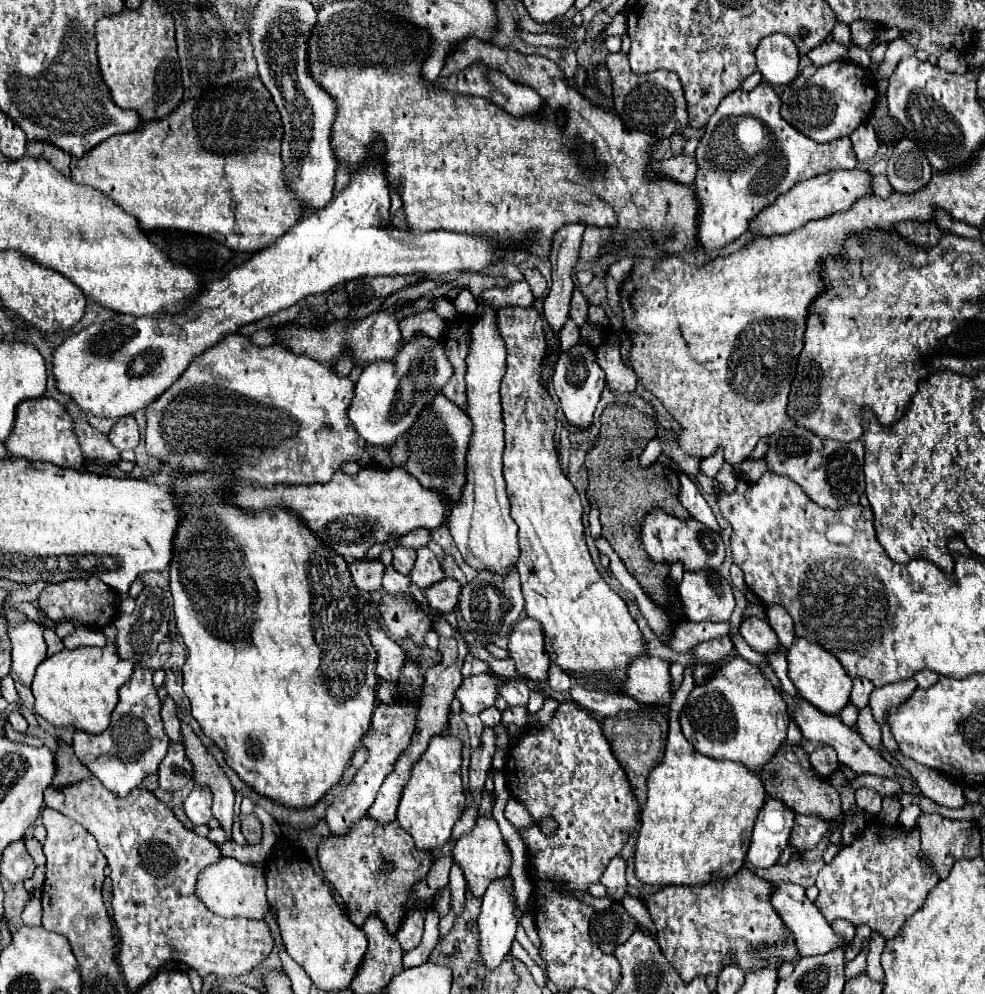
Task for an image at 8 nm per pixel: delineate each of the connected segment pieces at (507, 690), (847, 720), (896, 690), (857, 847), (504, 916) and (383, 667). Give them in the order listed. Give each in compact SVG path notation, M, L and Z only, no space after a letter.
M507 677L507 683L499 687L499 695L507 701L507 705L527 705L529 689L519 677Z
M847 705L847 707L845 707L841 713L839 713L841 721L843 721L847 727L855 727L857 715L859 715L859 711L857 711L857 707L853 707L853 705Z
M907 679L907 681L899 681L899 683L891 683L891 685L879 687L879 689L875 689L871 693L869 707L873 711L875 721L881 727L881 733L891 731L891 727L885 723L885 717L887 717L889 709L905 703L909 699L909 695L913 695L915 689L917 689L917 683L913 679Z
M869 823L861 837L841 849L831 865L825 865L817 875L819 895L815 905L827 921L847 919L855 927L867 923L885 939L891 939L899 933L903 921L925 903L929 891L937 883L939 879L935 873L919 861L917 827L911 833L905 833L899 827L887 829L883 823Z
M505 877L503 881L497 881L495 885L491 885L481 899L481 913L477 917L479 955L481 955L481 961L487 971L497 969L501 965L501 961L505 959L505 955L511 951L511 941L515 937L515 927L517 927L517 921L513 915L513 903L515 903L515 895L513 895L511 877Z
M371 623L369 627L369 637L371 643L375 643L377 649L377 675L385 679L387 683L397 683L401 679L401 671L407 661L407 653L393 641L389 639L377 623Z

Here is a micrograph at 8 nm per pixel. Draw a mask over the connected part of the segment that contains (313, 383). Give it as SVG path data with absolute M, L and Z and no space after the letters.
M229 333L211 349L197 355L183 375L145 409L147 453L161 461L181 457L179 467L187 471L207 471L209 465L215 469L215 461L225 457L233 463L233 467L225 467L225 473L245 485L327 483L343 461L355 461L363 467L371 465L371 449L351 429L345 413L353 397L353 387L349 377L337 377L333 369L295 355L279 343L257 347L247 337Z

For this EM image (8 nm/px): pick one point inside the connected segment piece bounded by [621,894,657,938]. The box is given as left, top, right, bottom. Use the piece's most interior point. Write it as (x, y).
(634, 906)

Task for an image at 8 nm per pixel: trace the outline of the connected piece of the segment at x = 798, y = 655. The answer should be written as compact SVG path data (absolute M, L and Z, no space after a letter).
M795 639L793 645L787 649L787 661L789 661L789 679L793 681L797 693L809 701L813 707L827 715L837 715L847 703L849 693L853 687L851 677L847 677L845 669L839 665L837 657L827 653L821 645L807 643L803 639Z

